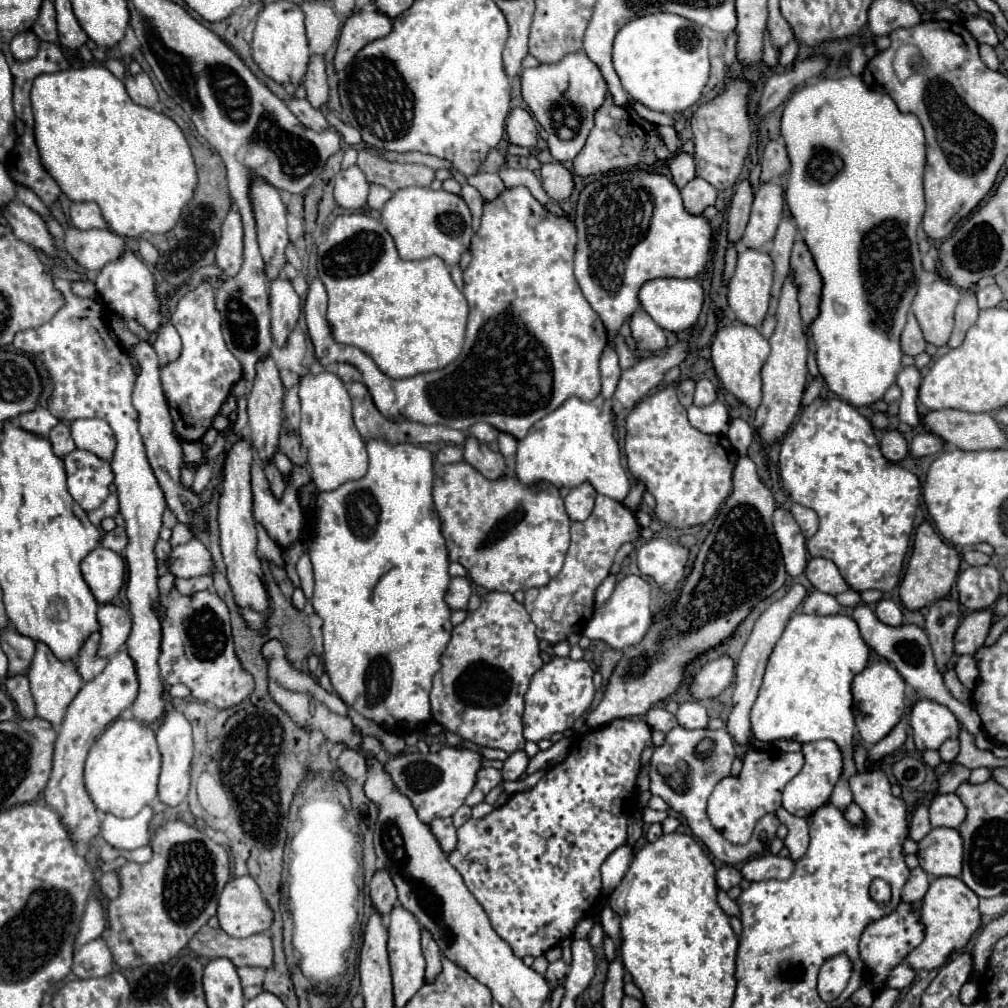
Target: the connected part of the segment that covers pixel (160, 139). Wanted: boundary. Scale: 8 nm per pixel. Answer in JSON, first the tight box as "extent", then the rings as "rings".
{"extent":[32,67,198,239],"rings":[[[78,67],[36,77],[32,85],[32,111],[36,119],[36,145],[44,169],[72,201],[98,203],[108,227],[116,235],[138,239],[142,233],[168,233],[178,223],[182,209],[194,197],[198,185],[186,137],[164,113],[132,103],[124,83],[106,67]]]}

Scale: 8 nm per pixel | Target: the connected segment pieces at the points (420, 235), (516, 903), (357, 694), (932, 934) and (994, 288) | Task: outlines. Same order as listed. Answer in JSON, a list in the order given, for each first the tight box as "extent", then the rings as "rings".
[{"extent":[382,187,474,267],"rings":[[[406,187],[396,191],[382,207],[382,225],[394,237],[402,259],[412,261],[438,255],[448,267],[460,261],[474,235],[472,215],[466,201],[460,195],[452,195],[444,189],[434,191],[428,187]]]},{"extent":[448,719,652,957],"rings":[[[614,719],[610,725],[606,727],[598,727],[598,729],[592,729],[584,735],[580,735],[576,739],[576,743],[572,745],[568,757],[556,765],[554,769],[550,769],[540,781],[536,787],[532,787],[530,791],[522,791],[522,793],[514,793],[510,797],[510,801],[498,809],[494,809],[490,815],[482,817],[482,819],[468,819],[460,829],[458,829],[458,847],[448,855],[448,861],[450,865],[462,875],[468,891],[476,897],[476,901],[486,909],[486,915],[494,927],[494,931],[500,935],[500,939],[504,939],[516,957],[526,957],[526,955],[532,955],[532,957],[540,957],[544,955],[548,949],[552,949],[554,945],[558,945],[560,941],[572,937],[572,931],[576,927],[576,923],[580,919],[584,919],[598,893],[602,891],[602,881],[600,881],[600,865],[604,863],[604,859],[616,849],[616,847],[622,847],[626,843],[626,825],[628,825],[628,817],[630,817],[630,795],[636,795],[636,777],[638,777],[638,771],[642,767],[640,763],[640,755],[642,755],[642,749],[646,745],[652,745],[652,729],[646,725],[646,721],[628,721],[628,719]]]},{"extent":[308,439,452,733],"rings":[[[368,439],[366,449],[370,465],[364,477],[346,481],[334,491],[320,491],[316,497],[312,539],[308,539],[314,567],[312,605],[324,621],[324,667],[340,699],[366,719],[408,733],[432,719],[428,707],[432,675],[440,669],[438,659],[452,631],[450,607],[444,601],[450,583],[450,561],[432,501],[432,453],[420,445],[390,445],[384,439]]]},{"extent":[906,877,980,969],"rings":[[[938,877],[930,881],[930,889],[922,899],[920,923],[924,925],[924,941],[906,955],[906,963],[912,969],[938,969],[948,957],[960,951],[974,931],[980,927],[980,911],[978,911],[978,895],[964,885],[962,879],[956,877]]]},{"extent":[976,285,1002,309],"rings":[[[988,285],[984,289],[976,289],[978,295],[978,305],[980,309],[990,309],[996,307],[1002,301],[1002,291],[998,285]]]}]

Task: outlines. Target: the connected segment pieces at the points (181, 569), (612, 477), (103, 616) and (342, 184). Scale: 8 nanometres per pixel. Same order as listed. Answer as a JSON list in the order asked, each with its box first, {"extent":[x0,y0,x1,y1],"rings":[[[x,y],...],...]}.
[{"extent":[168,539,212,579],"rings":[[[190,539],[184,545],[172,547],[168,559],[168,571],[174,577],[182,577],[182,579],[192,579],[204,573],[212,573],[210,551],[198,539]]]},{"extent":[516,349,630,501],"rings":[[[604,349],[602,359],[602,391],[600,395],[584,403],[578,397],[566,399],[556,411],[534,423],[528,435],[518,441],[516,453],[516,477],[524,485],[534,485],[536,481],[548,481],[556,487],[578,487],[590,483],[600,495],[616,501],[624,501],[630,491],[626,471],[620,465],[620,449],[614,437],[614,391],[620,379],[620,363],[614,349]]]},{"extent":[98,603,132,657],"rings":[[[106,603],[98,609],[98,623],[100,623],[100,647],[98,657],[112,657],[116,651],[122,649],[126,643],[130,629],[132,629],[132,615],[128,609]]]},{"extent":[334,165,368,209],"rings":[[[358,165],[342,169],[336,175],[334,199],[344,209],[362,209],[368,199],[368,181]]]}]

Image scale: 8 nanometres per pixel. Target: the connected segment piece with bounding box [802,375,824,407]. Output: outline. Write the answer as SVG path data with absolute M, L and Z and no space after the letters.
M818 375L818 377L814 377L810 383L808 383L808 387L806 387L806 391L804 391L804 395L802 395L802 407L806 407L806 405L810 405L818 395L820 395L820 389L822 389L822 385L824 385L824 379Z

